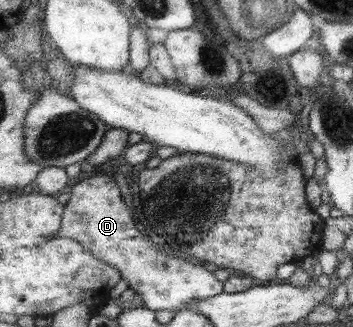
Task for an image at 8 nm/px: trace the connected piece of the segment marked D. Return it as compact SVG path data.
M91 174L71 188L64 204L56 236L75 241L92 257L109 264L141 300L148 310L181 310L197 300L204 300L223 292L223 283L194 260L181 260L177 255L160 252L148 236L142 236L132 221L131 208L122 201L112 176Z

